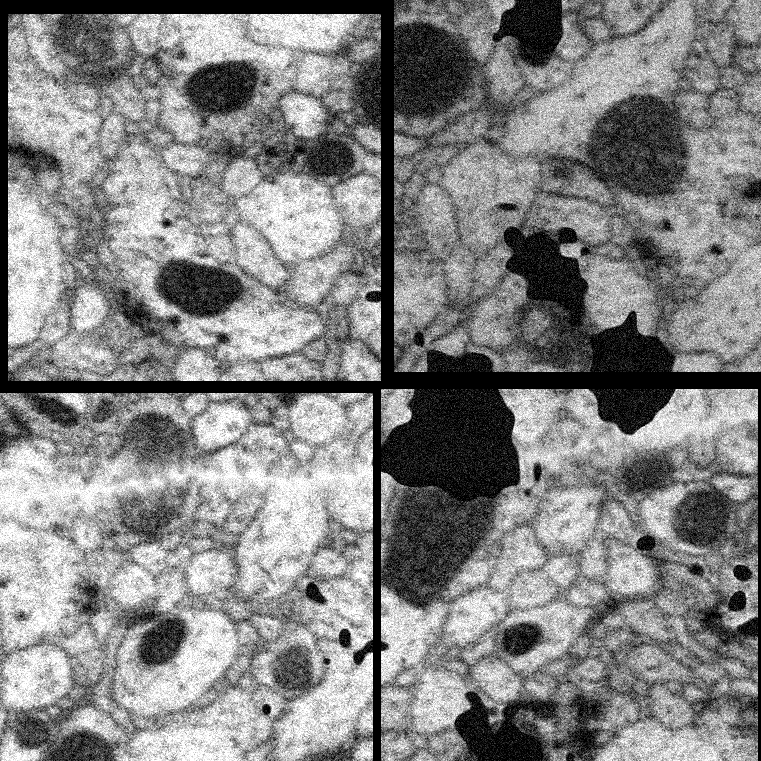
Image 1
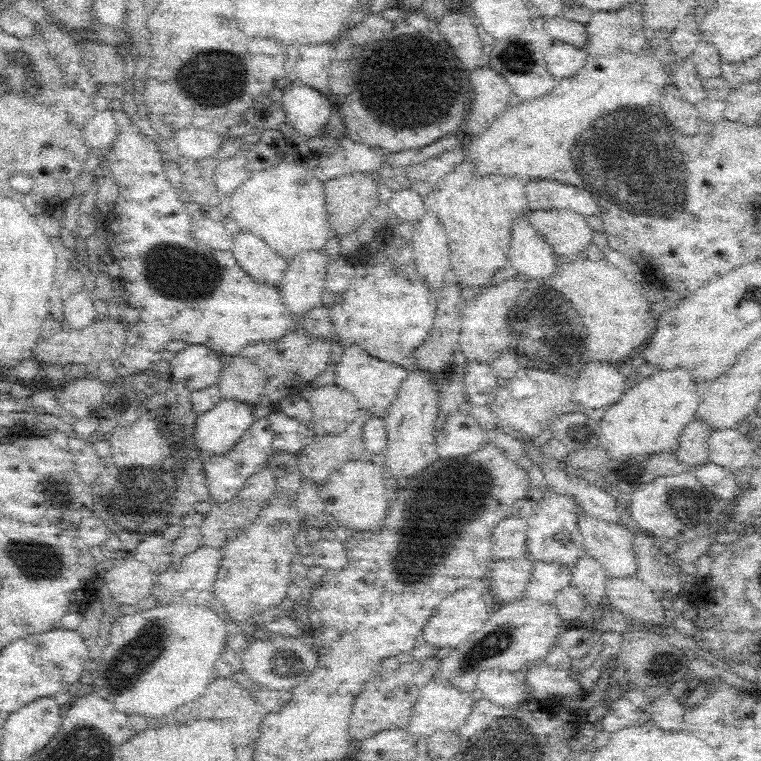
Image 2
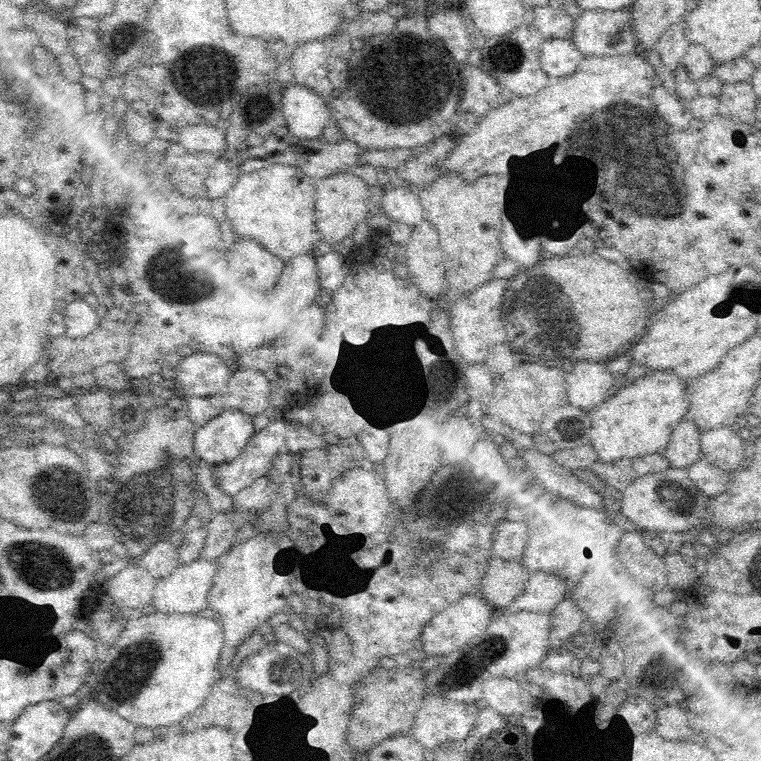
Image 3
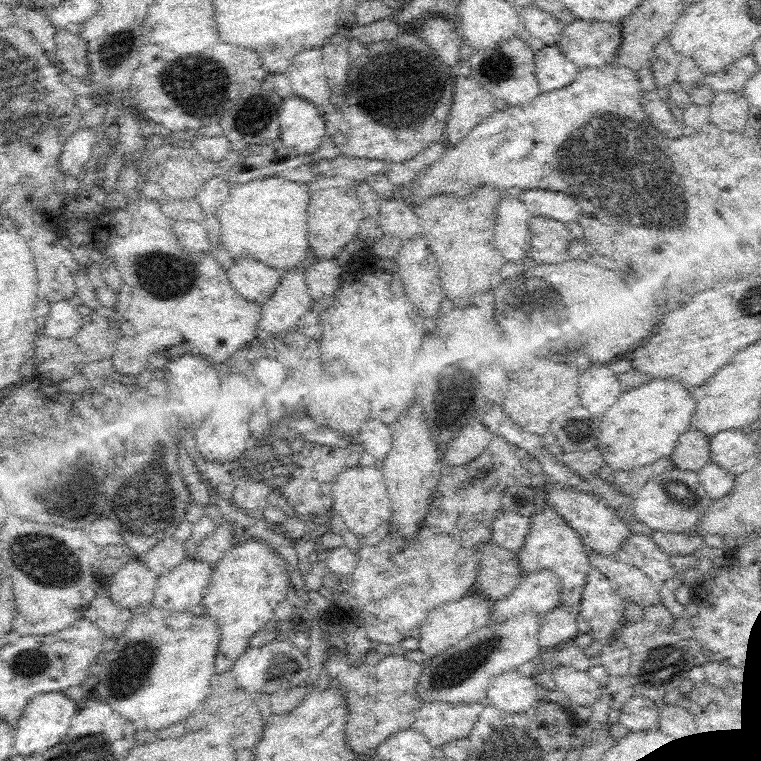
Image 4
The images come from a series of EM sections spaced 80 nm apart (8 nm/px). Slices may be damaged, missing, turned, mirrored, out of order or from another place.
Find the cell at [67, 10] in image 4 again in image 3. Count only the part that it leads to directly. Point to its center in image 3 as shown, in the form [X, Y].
[98, 0]

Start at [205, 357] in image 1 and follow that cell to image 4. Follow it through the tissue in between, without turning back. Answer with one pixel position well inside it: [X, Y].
[191, 377]

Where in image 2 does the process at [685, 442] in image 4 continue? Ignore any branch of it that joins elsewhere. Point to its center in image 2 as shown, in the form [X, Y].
[693, 451]

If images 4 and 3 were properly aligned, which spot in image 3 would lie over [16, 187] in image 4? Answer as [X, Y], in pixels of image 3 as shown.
[30, 188]

